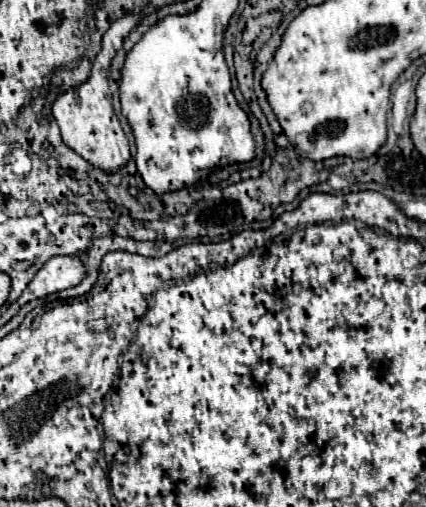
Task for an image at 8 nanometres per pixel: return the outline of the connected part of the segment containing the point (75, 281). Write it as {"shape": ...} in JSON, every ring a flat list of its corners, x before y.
{"shape":[[69,255,51,257,51,261,47,261,43,269,39,269,39,273,33,277,31,285,27,285,27,289,21,293,17,303,25,305,49,293,75,287,81,283,83,277,85,277,85,267,79,257,69,257]]}

